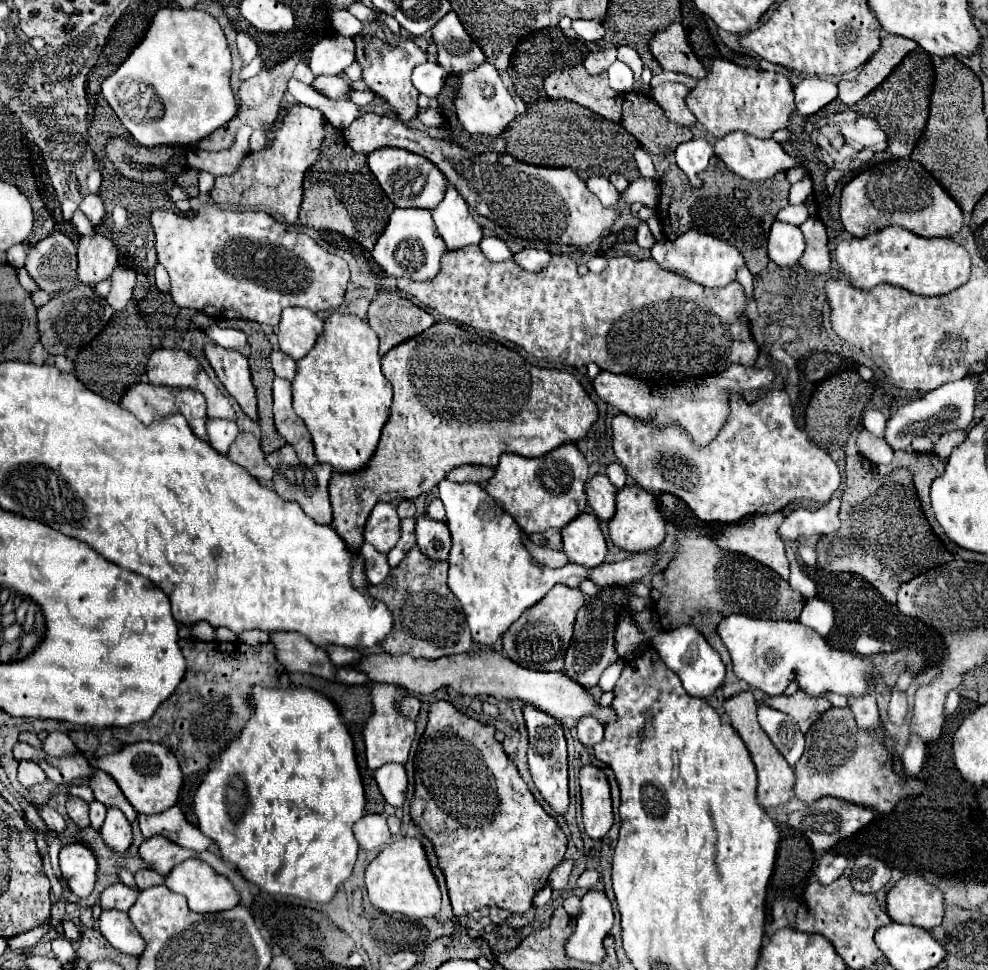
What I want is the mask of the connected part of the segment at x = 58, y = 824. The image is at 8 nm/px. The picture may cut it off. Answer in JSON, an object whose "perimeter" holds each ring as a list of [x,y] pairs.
{"perimeter":[[[42,806],[42,810],[40,810],[40,816],[44,818],[44,822],[48,824],[48,828],[50,830],[54,830],[54,832],[64,832],[68,826],[66,826],[66,820],[56,812],[56,810],[52,810],[50,806]]]}

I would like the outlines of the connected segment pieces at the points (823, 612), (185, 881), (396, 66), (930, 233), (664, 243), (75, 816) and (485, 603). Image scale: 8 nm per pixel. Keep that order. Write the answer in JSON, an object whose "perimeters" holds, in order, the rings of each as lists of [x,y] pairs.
{"perimeters":[[[[810,598],[810,600],[806,600],[798,622],[816,630],[820,636],[826,636],[834,628],[834,610],[828,602]]],[[[184,860],[182,864],[178,864],[176,868],[170,870],[170,874],[166,876],[164,882],[172,892],[186,896],[190,910],[194,912],[202,912],[202,914],[210,914],[210,912],[222,912],[222,910],[230,910],[234,906],[240,904],[240,894],[234,888],[234,884],[218,874],[210,864],[202,862],[202,860]]],[[[356,36],[354,42],[356,42],[356,62],[362,66],[362,80],[368,84],[368,88],[376,96],[382,96],[388,104],[392,104],[402,120],[414,118],[418,114],[416,104],[418,92],[412,86],[410,76],[418,64],[426,62],[426,52],[422,52],[412,40],[402,40],[398,46],[390,46],[374,36]]],[[[896,158],[888,162],[890,164],[876,164],[860,172],[842,188],[840,218],[844,228],[854,238],[864,238],[868,234],[874,234],[874,228],[882,230],[892,224],[924,238],[956,236],[964,224],[962,208],[948,196],[948,192],[944,192],[932,174],[912,158]]],[[[688,230],[686,234],[678,236],[676,240],[658,240],[652,246],[652,258],[668,272],[676,272],[678,276],[686,276],[688,280],[700,284],[700,286],[708,286],[708,288],[718,288],[718,286],[726,286],[736,278],[736,270],[740,266],[744,266],[744,258],[742,254],[730,246],[728,242],[702,234],[698,230]]],[[[68,796],[68,798],[66,798],[66,812],[68,812],[68,816],[70,816],[78,826],[88,826],[88,824],[90,824],[90,820],[88,820],[88,802],[84,802],[82,798]]],[[[444,478],[438,488],[440,500],[446,508],[446,524],[452,534],[448,586],[466,614],[474,642],[484,646],[492,646],[510,628],[510,624],[518,620],[526,608],[542,600],[554,584],[580,588],[586,578],[590,578],[598,588],[604,588],[604,584],[630,584],[648,574],[652,562],[656,560],[654,554],[644,552],[622,562],[604,562],[592,572],[576,564],[566,564],[558,570],[552,570],[532,560],[522,542],[518,524],[494,498],[486,494],[480,484],[456,484]]]]}

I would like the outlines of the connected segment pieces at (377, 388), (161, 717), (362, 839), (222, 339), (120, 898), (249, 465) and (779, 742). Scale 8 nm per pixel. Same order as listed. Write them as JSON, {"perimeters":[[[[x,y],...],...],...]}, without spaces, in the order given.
{"perimeters":[[[[332,312],[326,316],[324,332],[318,336],[314,348],[296,362],[296,378],[292,380],[292,406],[312,436],[318,462],[326,462],[338,472],[356,472],[356,468],[364,468],[376,450],[382,426],[388,420],[390,402],[392,386],[380,370],[376,332],[354,314]]],[[[186,638],[186,640],[180,640],[180,648],[182,648],[182,652],[184,652],[184,658],[186,658],[186,662],[188,662],[188,668],[186,668],[186,676],[184,676],[184,680],[180,682],[180,686],[176,688],[176,692],[174,692],[168,700],[164,700],[164,702],[160,704],[160,708],[154,712],[154,716],[152,716],[150,720],[140,722],[140,724],[132,724],[132,726],[128,726],[128,728],[114,728],[114,736],[116,736],[118,740],[126,742],[126,744],[140,742],[140,740],[158,742],[158,744],[166,746],[166,748],[178,758],[180,768],[182,768],[184,774],[196,774],[196,772],[206,772],[206,770],[208,770],[208,760],[214,758],[214,756],[218,756],[218,754],[226,748],[226,744],[240,732],[240,728],[244,726],[244,722],[250,718],[250,706],[246,708],[246,698],[248,698],[248,694],[250,694],[250,686],[254,686],[254,684],[260,684],[260,686],[278,686],[280,664],[278,664],[276,658],[274,658],[274,646],[272,646],[272,644],[258,644],[258,646],[254,648],[254,646],[248,646],[248,644],[244,644],[244,642],[218,642],[218,640],[204,642],[204,640],[198,640],[198,638]]],[[[364,814],[354,824],[354,836],[362,850],[376,850],[390,840],[386,818],[380,814]]],[[[210,326],[206,330],[206,334],[222,348],[232,348],[232,350],[240,350],[246,346],[246,334],[242,330],[236,328],[220,328],[220,326]]],[[[116,882],[102,892],[100,904],[102,908],[116,908],[116,910],[128,912],[128,908],[136,902],[138,894],[140,894],[140,888],[130,888],[122,882]]],[[[240,432],[226,456],[240,468],[246,468],[246,472],[250,472],[256,480],[262,480],[262,482],[272,480],[274,470],[266,464],[264,454],[260,450],[260,440],[256,436],[248,432]]],[[[760,704],[758,722],[772,740],[772,744],[778,748],[778,752],[786,758],[786,762],[794,766],[804,754],[804,734],[800,732],[796,720],[766,704]]]]}

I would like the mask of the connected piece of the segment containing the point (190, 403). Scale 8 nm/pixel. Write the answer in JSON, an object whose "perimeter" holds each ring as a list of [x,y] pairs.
{"perimeter":[[[134,384],[128,388],[128,394],[124,394],[122,398],[122,406],[126,410],[130,410],[142,424],[150,426],[154,420],[158,418],[166,418],[166,416],[172,416],[172,414],[182,414],[188,422],[188,426],[192,428],[192,432],[208,442],[208,432],[206,432],[206,420],[208,420],[208,414],[206,414],[206,400],[200,392],[196,390],[180,390],[180,388],[166,388],[166,386],[152,386],[152,384]]]}

